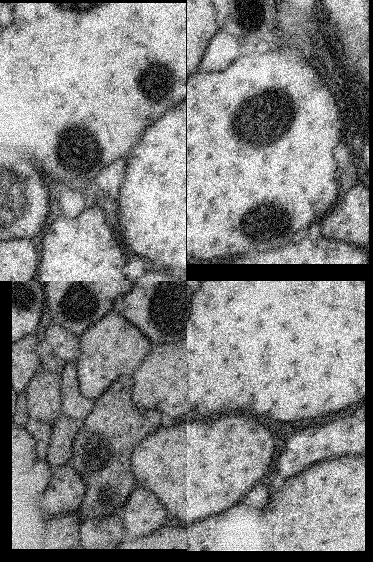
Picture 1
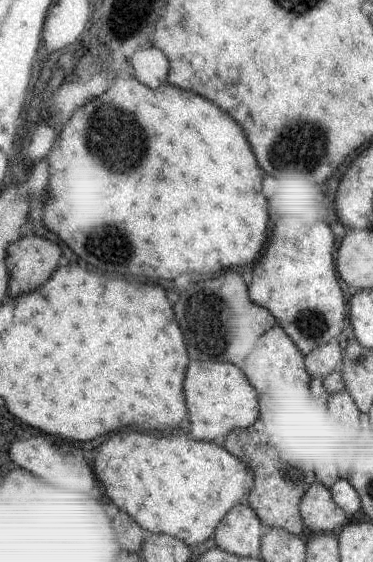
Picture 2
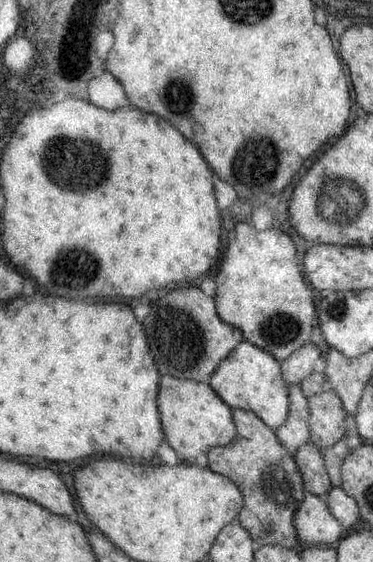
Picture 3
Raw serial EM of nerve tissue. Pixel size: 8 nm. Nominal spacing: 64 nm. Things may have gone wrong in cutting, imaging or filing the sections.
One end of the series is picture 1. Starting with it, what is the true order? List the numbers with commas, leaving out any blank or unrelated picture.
1, 3, 2

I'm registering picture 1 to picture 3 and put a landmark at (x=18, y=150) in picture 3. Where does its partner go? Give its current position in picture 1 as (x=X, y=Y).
(x=313, y=97)

